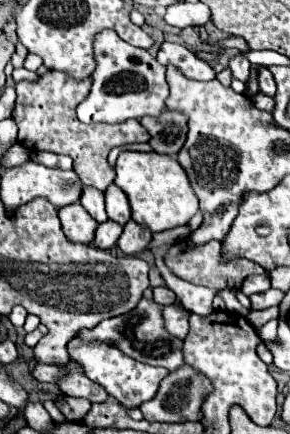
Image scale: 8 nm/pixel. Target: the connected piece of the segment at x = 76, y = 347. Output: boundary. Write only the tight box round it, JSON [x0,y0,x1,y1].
[67,337,169,409]

